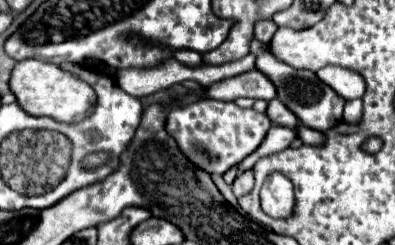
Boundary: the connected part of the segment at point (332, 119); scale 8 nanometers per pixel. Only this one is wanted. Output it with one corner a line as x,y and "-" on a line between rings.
258,40
252,42
252,52
256,52
258,60
256,60
256,68
260,72
264,72
264,76
276,86
278,92
278,100
308,128
312,130
328,130
332,126
336,126
342,118
342,106
344,100
326,84
322,84
314,72
310,70
298,70
298,68
290,68
288,64
282,64
280,60
276,60
274,54
270,52
260,52
262,44

